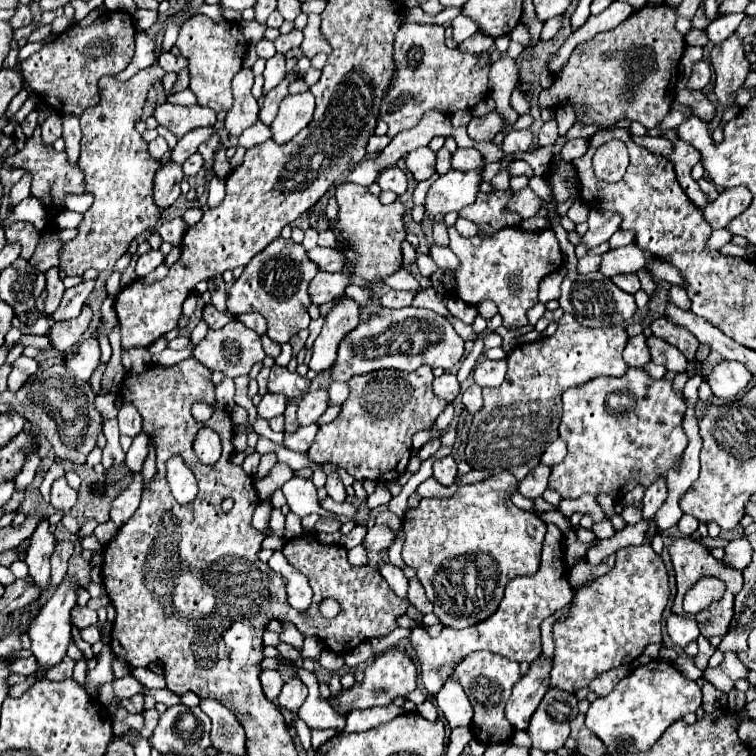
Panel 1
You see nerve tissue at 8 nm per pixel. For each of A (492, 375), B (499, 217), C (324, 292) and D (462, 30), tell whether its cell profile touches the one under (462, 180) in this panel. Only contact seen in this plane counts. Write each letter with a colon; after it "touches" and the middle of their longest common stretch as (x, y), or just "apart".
A: apart
B: touches (471, 203)
C: apart
D: apart

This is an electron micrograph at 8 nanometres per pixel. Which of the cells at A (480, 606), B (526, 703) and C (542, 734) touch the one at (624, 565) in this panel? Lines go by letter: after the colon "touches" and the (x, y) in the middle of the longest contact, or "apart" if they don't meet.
A: apart
B: touches (550, 672)
C: touches (562, 689)

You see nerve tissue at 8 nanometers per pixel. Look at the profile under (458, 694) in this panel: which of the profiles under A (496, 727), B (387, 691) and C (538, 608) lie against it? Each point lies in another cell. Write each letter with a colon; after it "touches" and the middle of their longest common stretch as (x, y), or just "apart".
A: touches (467, 698)
B: apart
C: touches (442, 686)

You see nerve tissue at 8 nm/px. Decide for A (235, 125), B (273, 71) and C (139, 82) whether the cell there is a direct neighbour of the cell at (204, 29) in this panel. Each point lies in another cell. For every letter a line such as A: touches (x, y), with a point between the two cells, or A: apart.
A: touches (231, 89)
B: apart
C: apart

